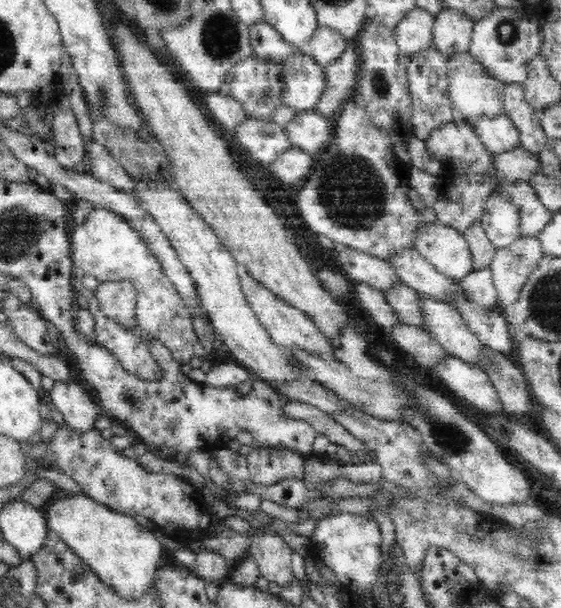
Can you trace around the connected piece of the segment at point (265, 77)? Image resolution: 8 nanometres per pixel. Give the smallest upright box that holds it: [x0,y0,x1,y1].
[214,53,281,120]

